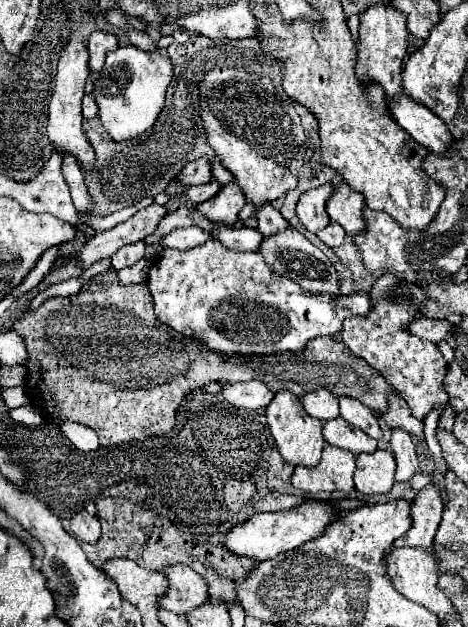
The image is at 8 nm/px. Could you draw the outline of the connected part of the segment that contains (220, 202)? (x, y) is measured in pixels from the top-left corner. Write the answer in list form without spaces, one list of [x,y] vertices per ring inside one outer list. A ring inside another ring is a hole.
[[[228,183],[212,199],[200,203],[198,211],[212,221],[224,221],[232,225],[238,219],[238,211],[244,207],[244,203],[246,199],[242,191],[238,191],[238,185]]]

